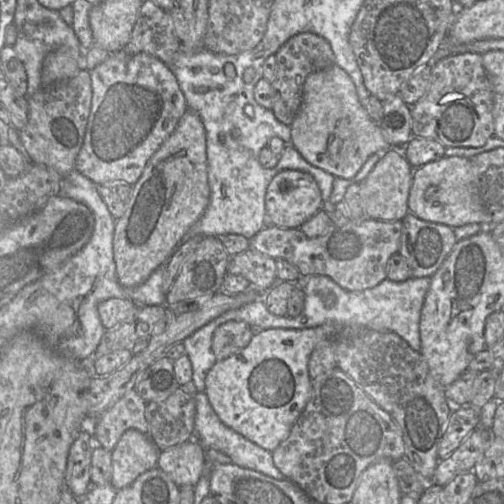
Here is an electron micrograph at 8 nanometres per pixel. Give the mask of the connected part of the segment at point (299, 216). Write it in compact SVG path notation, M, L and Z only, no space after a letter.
M287 169L279 172L271 180L265 196L265 206L269 224L281 228L300 228L323 208L323 201L321 191L312 175Z

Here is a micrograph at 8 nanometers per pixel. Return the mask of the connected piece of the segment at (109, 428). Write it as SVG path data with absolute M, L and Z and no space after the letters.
M134 389L128 391L95 420L93 437L96 445L112 452L122 434L128 429L136 429L148 435L146 404Z

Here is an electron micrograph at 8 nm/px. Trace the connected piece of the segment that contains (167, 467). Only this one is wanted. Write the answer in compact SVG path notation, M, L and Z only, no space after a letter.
M194 438L159 453L160 468L179 487L195 486L205 468L206 449Z

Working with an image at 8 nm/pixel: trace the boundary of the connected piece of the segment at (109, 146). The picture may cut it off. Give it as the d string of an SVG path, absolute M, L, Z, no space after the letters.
M123 50L111 53L90 71L90 78L91 110L75 169L96 185L115 180L134 185L142 175L149 159L172 134L179 120L188 110L185 96L168 66L156 57L143 52L133 56L125 54Z

